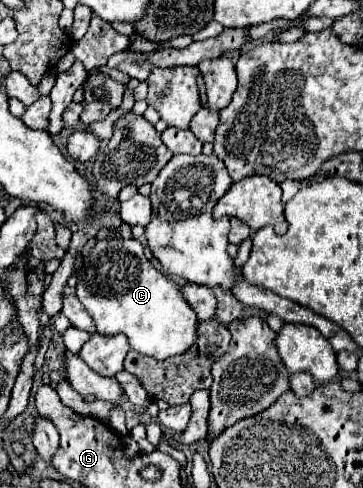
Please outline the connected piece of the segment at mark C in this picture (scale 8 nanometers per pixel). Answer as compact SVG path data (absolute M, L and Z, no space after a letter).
M104 239L96 241L90 249L84 265L78 269L76 295L94 317L96 329L102 335L124 333L128 337L130 349L154 357L158 361L186 353L198 341L198 317L188 301L182 297L182 287L158 271L144 255L144 245L138 239Z

